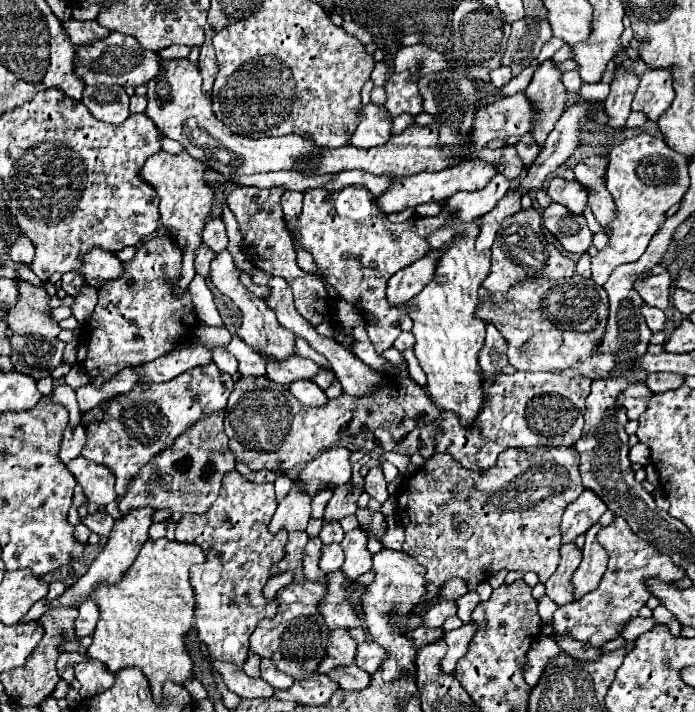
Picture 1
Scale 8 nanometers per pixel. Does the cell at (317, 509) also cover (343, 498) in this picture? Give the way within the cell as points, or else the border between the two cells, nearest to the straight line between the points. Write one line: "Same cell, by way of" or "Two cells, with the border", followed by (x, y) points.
Two cells, with the border (323, 520), (327, 504), (330, 502), (330, 499), (333, 495), (332, 489)

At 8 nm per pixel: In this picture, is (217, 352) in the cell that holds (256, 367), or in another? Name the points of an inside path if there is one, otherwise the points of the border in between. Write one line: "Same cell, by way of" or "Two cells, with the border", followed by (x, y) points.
Two cells, with the border (226, 345), (228, 351), (237, 359), (238, 377)

